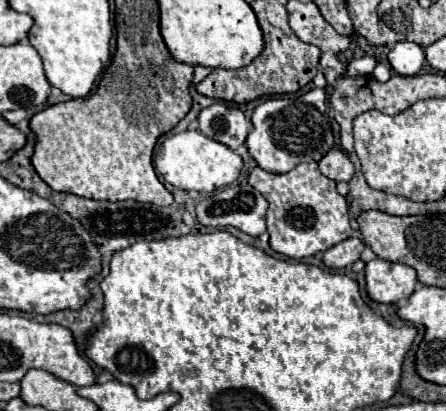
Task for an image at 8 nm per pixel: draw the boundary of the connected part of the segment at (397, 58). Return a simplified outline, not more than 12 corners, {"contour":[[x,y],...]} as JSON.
{"contour":[[413,41],[395,43],[387,55],[399,75],[417,75],[425,51]]}

